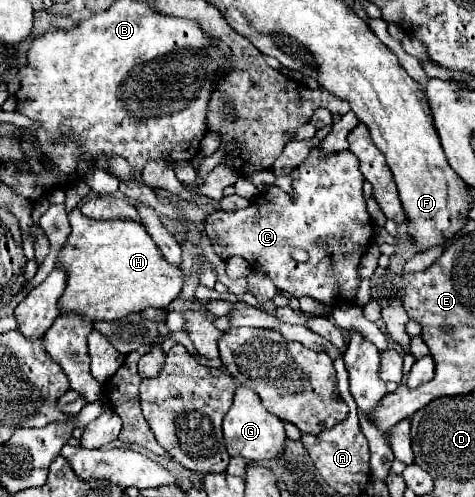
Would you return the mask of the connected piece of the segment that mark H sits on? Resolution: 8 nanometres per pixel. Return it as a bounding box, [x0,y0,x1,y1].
[57,208,183,322]

